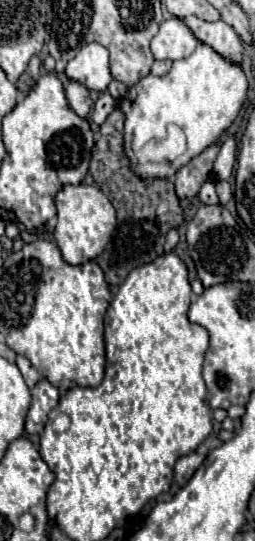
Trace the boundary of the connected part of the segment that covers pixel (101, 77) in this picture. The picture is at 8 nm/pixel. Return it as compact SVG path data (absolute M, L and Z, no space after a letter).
M86 44L66 66L66 76L70 80L78 80L88 90L104 92L112 82L112 74L108 68L108 50L98 44Z

